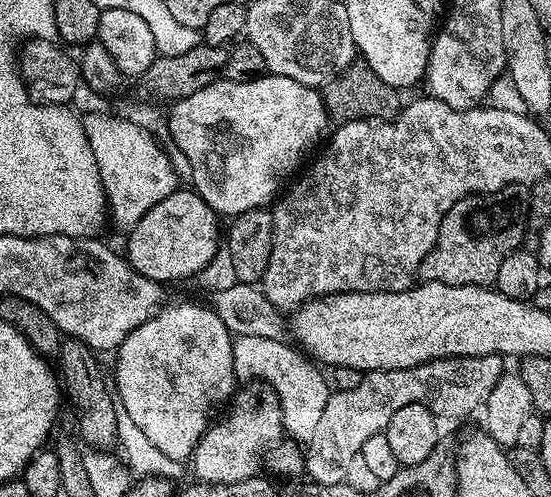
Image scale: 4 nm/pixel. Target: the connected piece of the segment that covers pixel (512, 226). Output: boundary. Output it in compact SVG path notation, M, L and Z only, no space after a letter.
M524 184L503 186L503 190L494 192L478 192L455 202L443 218L435 246L427 258L423 258L420 279L451 286L496 285L503 258L522 247L528 214L529 190Z

